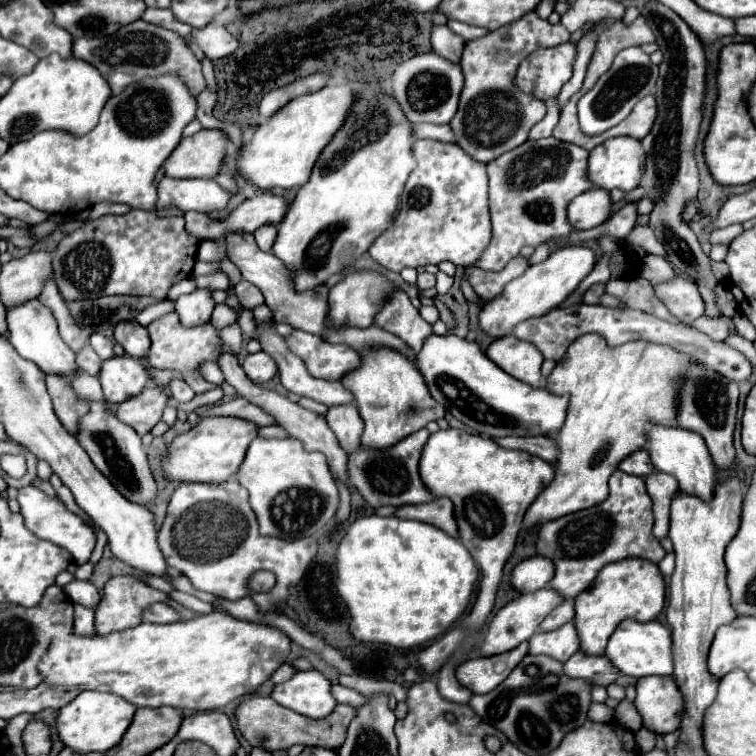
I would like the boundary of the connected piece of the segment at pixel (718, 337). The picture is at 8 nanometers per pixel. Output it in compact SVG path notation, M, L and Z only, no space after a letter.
M705 315L699 317L693 327L703 331L707 337L715 341L725 341L729 335L733 335L733 321L729 317L723 317L721 321L709 321Z

